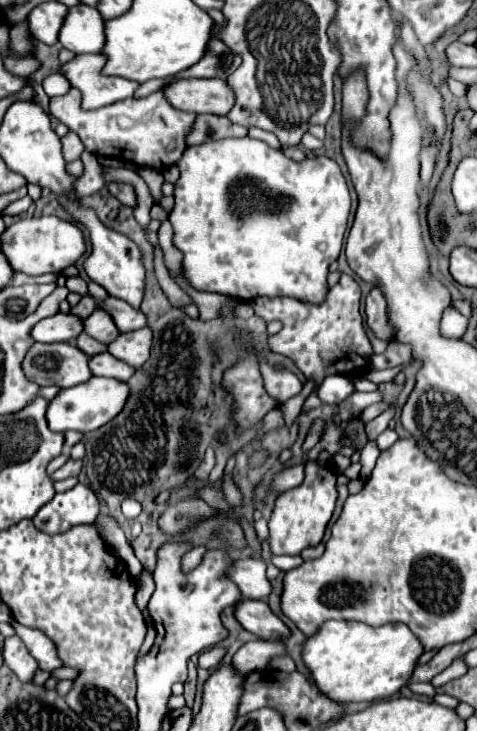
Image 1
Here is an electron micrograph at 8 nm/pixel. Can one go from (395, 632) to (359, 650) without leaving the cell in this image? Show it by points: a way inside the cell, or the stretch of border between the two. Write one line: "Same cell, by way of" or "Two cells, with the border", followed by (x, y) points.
Same cell, by way of (376, 640)

